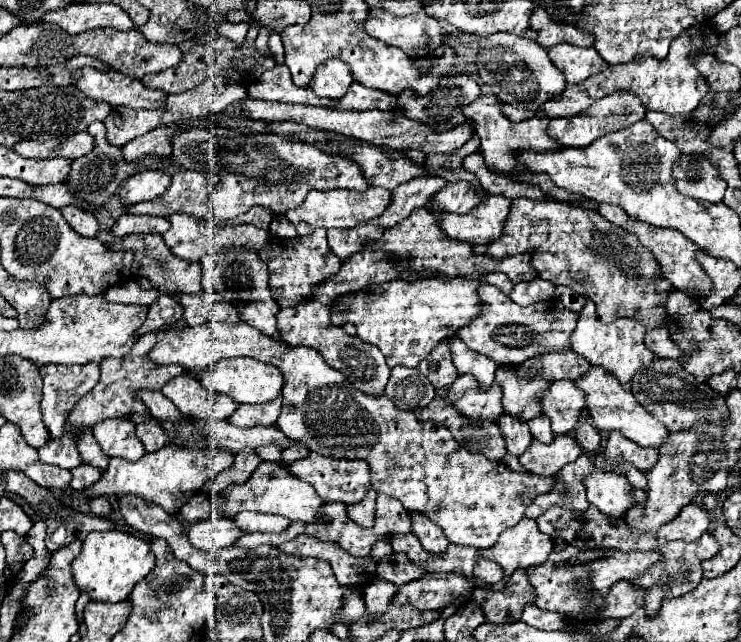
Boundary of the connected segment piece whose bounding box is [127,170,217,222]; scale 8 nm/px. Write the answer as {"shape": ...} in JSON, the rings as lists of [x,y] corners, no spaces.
{"shape":[[[179,170],[171,186],[157,198],[139,202],[127,208],[129,214],[151,214],[151,216],[171,216],[173,212],[185,212],[199,218],[201,222],[213,222],[207,208],[209,196],[215,188],[217,176],[209,172]]]}

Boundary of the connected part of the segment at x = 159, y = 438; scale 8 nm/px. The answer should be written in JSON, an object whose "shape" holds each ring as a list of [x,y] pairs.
{"shape":[[[155,418],[137,426],[137,438],[143,442],[147,452],[157,452],[161,446],[167,444],[167,432],[161,428],[161,422]]]}

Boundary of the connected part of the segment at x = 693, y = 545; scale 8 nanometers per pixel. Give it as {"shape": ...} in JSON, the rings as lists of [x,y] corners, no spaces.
{"shape":[[[705,532],[705,536],[697,538],[695,542],[669,542],[669,544],[663,544],[659,548],[659,552],[663,554],[663,562],[659,564],[653,564],[649,568],[649,572],[645,572],[639,580],[635,580],[635,584],[643,586],[647,590],[647,596],[645,596],[645,610],[649,616],[653,616],[653,612],[657,612],[657,608],[661,606],[661,600],[663,598],[669,598],[669,596],[683,596],[687,592],[691,592],[699,580],[703,578],[701,574],[701,560],[705,558],[711,558],[717,554],[717,540],[713,540],[713,534],[711,532]]]}

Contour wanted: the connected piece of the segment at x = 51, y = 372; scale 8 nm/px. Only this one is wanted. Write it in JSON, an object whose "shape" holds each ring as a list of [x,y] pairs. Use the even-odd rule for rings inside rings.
{"shape":[[[45,364],[39,370],[43,376],[43,422],[51,438],[59,438],[73,404],[97,384],[99,364],[87,364],[85,368]]]}

